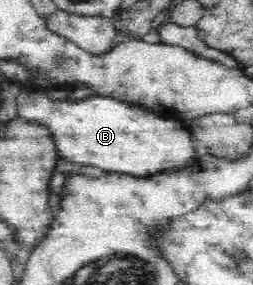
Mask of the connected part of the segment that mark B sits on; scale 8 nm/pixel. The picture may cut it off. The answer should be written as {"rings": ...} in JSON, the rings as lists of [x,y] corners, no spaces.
{"rings":[[[23,84],[21,89],[27,91],[19,94],[19,117],[49,123],[54,131],[58,154],[64,160],[93,165],[103,171],[151,177],[191,165],[201,151],[192,138],[190,128],[179,118],[139,111],[139,107],[127,107],[127,103],[115,103],[115,99],[85,99],[79,103],[67,99],[53,101],[45,92],[33,91]]]}

